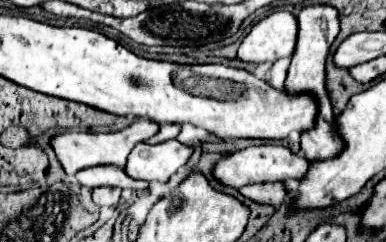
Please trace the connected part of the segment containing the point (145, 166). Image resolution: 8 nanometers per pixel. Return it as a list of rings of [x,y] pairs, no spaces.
[[[170,139],[156,145],[138,143],[128,157],[126,173],[132,179],[166,183],[182,165],[188,163],[192,153],[194,147],[184,145],[178,139]]]

